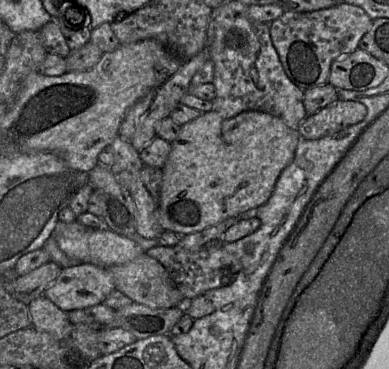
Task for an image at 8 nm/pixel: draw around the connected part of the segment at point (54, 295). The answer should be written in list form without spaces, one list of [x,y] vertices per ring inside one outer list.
[[[79,264],[62,269],[44,296],[68,313],[103,304],[114,290],[115,280],[108,268]]]

